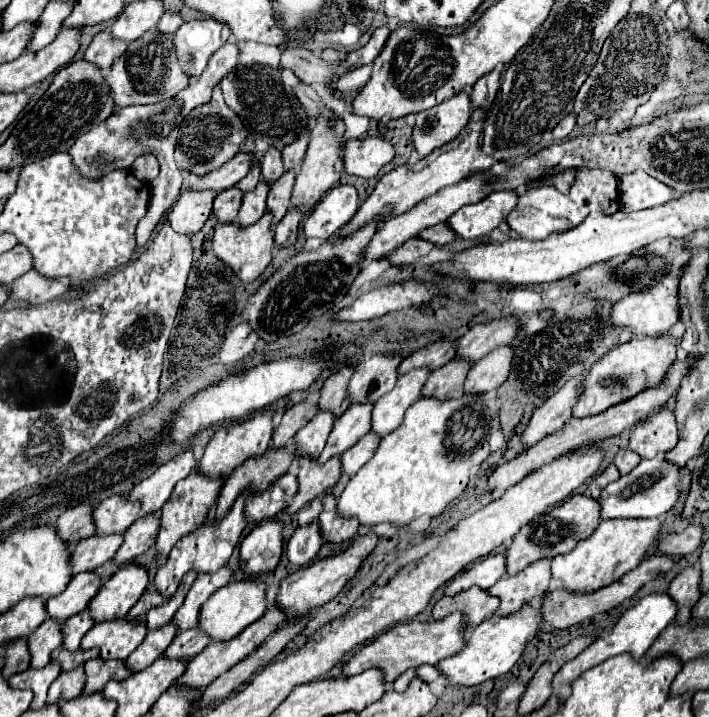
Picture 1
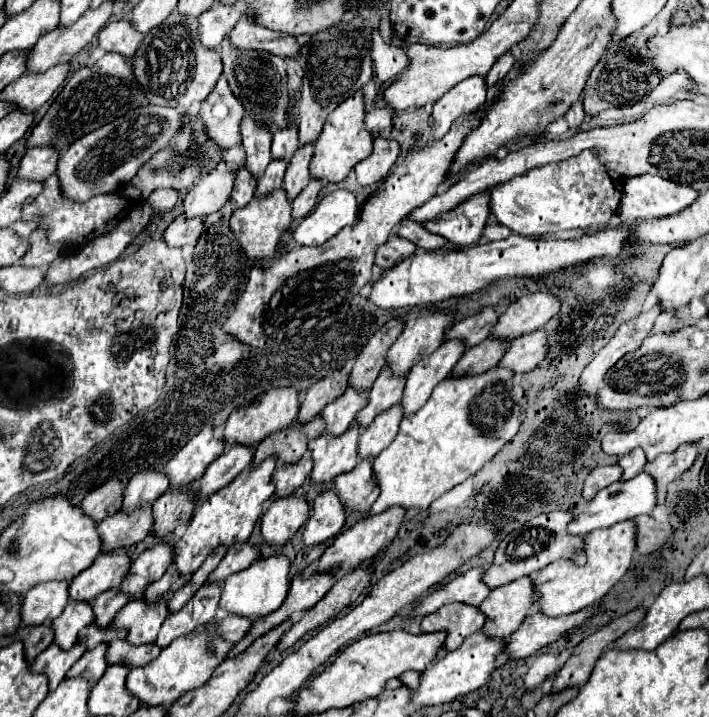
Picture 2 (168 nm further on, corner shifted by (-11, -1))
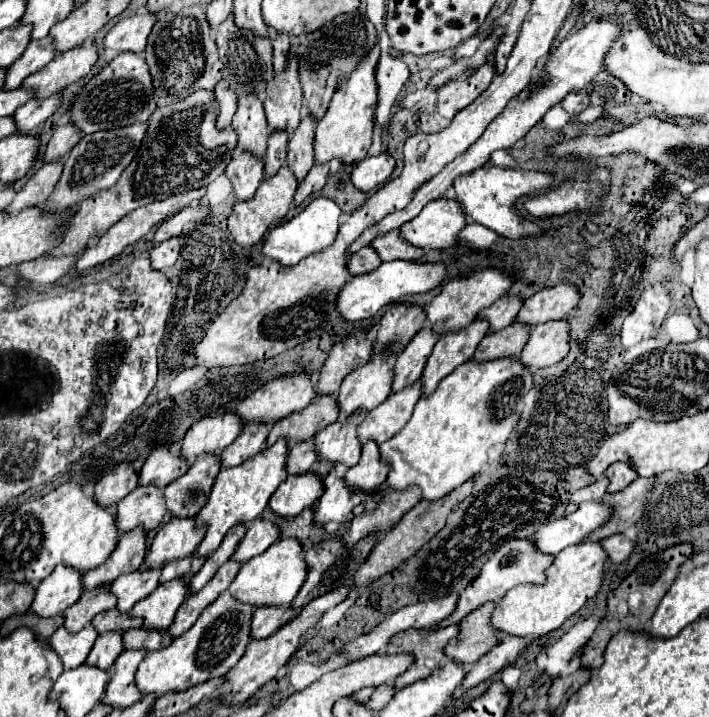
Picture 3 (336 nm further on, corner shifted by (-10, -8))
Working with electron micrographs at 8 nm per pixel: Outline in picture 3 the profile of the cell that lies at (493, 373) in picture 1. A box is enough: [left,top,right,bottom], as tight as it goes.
[519,320,569,368]

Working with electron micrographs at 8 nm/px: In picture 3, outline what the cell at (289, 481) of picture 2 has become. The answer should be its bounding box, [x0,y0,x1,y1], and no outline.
[287,440,317,476]

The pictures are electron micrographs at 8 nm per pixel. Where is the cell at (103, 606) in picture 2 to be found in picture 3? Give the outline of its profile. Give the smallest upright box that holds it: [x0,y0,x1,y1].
[109,568,161,614]

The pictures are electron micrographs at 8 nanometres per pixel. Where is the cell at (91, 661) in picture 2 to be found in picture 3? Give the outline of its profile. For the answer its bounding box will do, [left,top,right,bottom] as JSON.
[85,632,123,670]

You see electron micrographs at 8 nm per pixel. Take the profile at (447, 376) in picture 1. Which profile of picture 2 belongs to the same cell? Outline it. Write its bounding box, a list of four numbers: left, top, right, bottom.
[452,337,508,377]

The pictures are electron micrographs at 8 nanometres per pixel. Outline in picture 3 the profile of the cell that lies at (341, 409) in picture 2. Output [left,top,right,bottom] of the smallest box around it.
[335,356,393,416]

